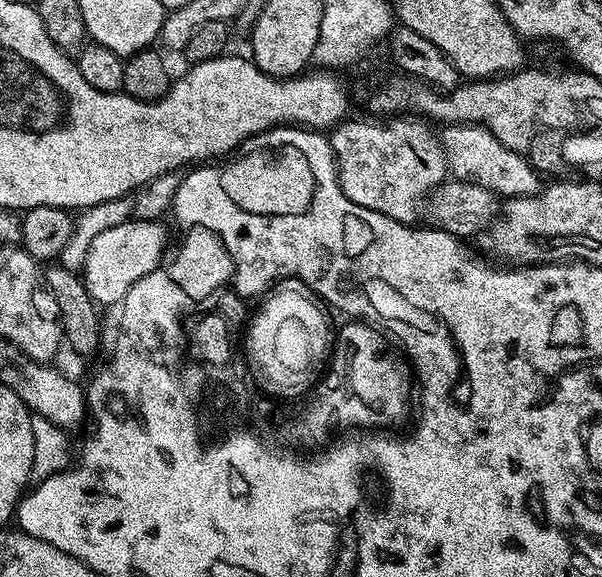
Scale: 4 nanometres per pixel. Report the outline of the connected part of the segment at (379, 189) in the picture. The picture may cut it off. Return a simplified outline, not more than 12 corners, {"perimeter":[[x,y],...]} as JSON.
{"perimeter":[[422,117],[329,138],[345,197],[415,225],[448,178]]}

